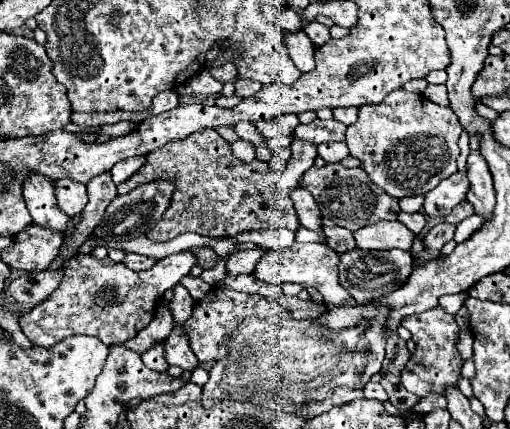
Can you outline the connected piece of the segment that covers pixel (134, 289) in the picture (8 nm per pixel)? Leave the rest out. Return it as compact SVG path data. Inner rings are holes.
M190 251L168 255L146 271L132 271L108 257L94 259L92 255L74 255L64 267L60 285L48 295L48 299L22 315L22 333L32 345L40 347L52 347L60 339L76 333L98 337L106 345L124 343L136 337L138 331L152 321L162 295L168 289L174 289L194 265L196 257Z

